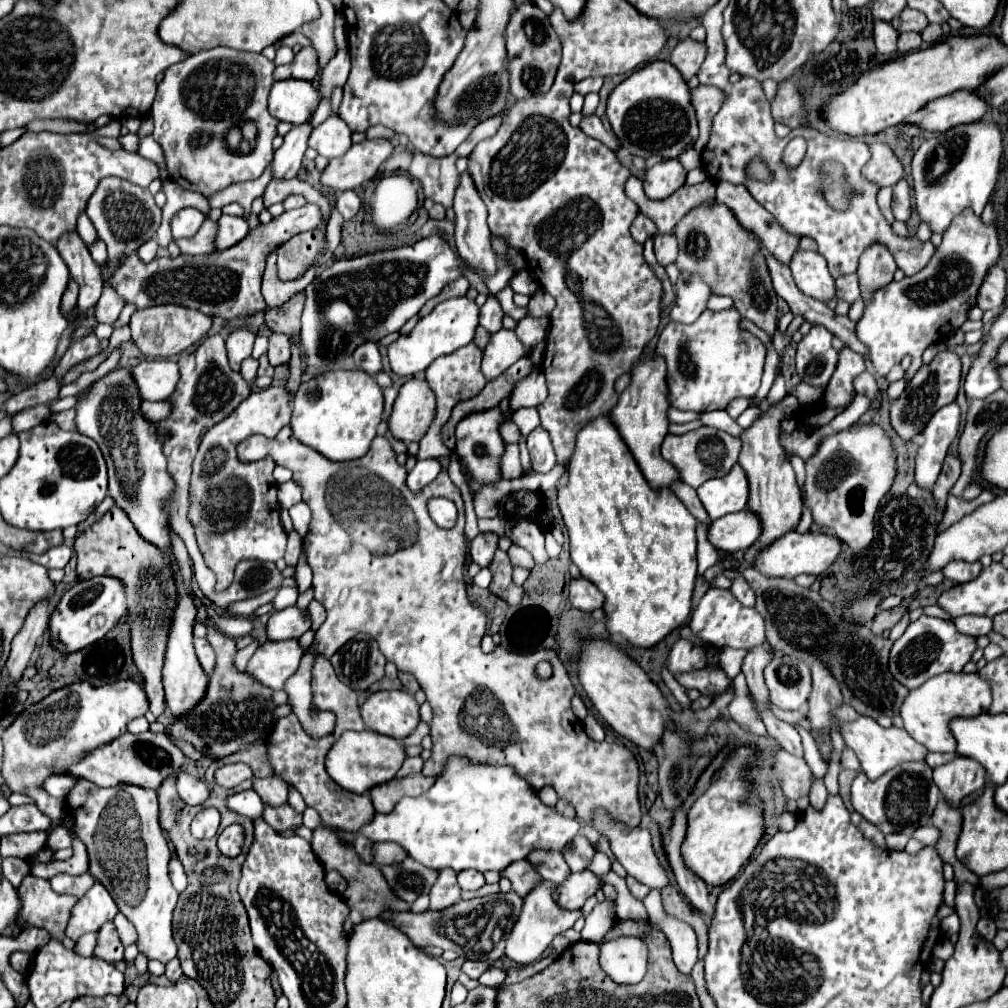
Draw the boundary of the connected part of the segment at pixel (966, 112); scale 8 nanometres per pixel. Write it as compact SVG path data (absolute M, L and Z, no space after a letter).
M960 90L960 92L954 92L954 94L948 94L948 96L942 96L942 98L928 102L928 106L924 108L922 120L918 120L916 124L924 130L930 130L930 132L946 132L958 124L972 124L972 122L982 120L988 114L988 110L990 110L990 106L976 92Z

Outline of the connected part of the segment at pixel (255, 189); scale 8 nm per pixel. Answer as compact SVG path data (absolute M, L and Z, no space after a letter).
M270 166L266 168L266 172L254 180L254 182L246 182L246 184L232 184L220 192L216 192L214 196L208 198L208 204L210 208L222 208L226 204L232 204L232 202L238 202L246 212L250 212L250 204L252 200L260 198L264 188L268 186L270 182Z

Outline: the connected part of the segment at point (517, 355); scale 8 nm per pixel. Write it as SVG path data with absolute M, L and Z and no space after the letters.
M498 330L496 334L490 336L488 346L484 348L484 358L482 358L482 374L488 380L498 378L504 374L516 360L520 360L526 354L524 344L512 334L512 330Z

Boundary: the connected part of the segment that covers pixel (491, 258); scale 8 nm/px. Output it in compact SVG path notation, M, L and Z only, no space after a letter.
M468 172L460 174L460 186L456 188L454 194L454 212L456 212L456 230L454 230L454 240L456 240L456 248L458 254L468 260L472 266L476 266L476 270L480 272L480 276L486 280L490 278L496 270L498 270L498 262L496 262L496 254L490 246L490 230L486 224L486 206L472 182L472 176Z

